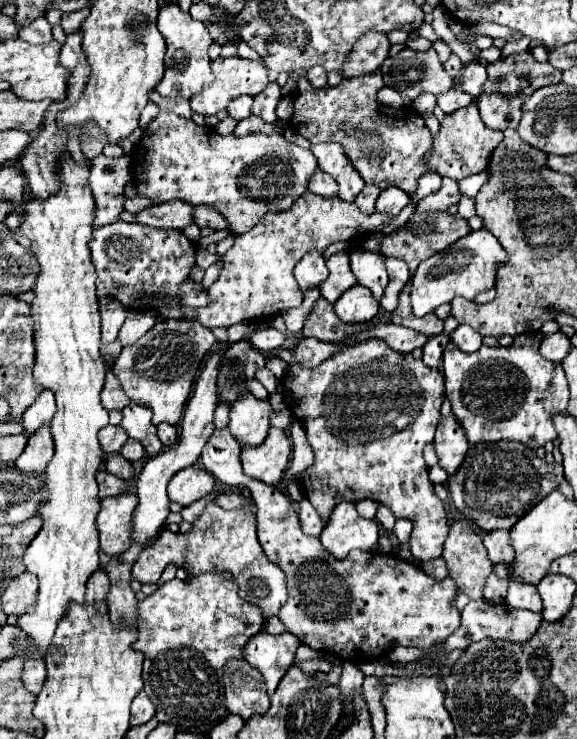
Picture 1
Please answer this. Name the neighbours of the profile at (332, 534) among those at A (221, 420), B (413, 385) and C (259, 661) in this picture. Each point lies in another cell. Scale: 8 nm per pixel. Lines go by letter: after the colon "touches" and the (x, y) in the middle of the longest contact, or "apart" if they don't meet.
A: apart
B: touches (338, 504)
C: apart

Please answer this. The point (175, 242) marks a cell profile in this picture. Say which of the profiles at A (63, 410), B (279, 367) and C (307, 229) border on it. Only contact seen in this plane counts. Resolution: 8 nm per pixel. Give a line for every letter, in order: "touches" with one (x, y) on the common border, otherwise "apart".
A: touches (92, 263)
B: apart
C: touches (201, 306)

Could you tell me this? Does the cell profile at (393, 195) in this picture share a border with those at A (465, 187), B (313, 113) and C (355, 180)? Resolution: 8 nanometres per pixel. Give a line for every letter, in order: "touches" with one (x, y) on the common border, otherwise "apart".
A: apart
B: touches (396, 187)
C: apart

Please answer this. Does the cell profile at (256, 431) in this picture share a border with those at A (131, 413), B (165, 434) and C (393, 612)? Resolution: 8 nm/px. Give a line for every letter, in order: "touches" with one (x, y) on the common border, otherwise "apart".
A: apart
B: apart
C: touches (234, 437)

